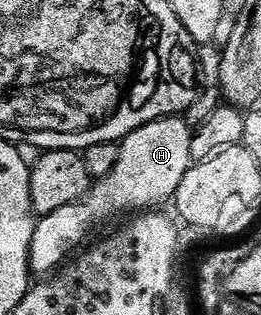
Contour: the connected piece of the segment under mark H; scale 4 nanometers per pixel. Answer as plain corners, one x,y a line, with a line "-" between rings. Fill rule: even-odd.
175,116
141,126
123,138
118,148
116,168
112,168
108,176
97,179
82,201
56,208
56,212
43,214
37,219
30,249
31,271
35,275
42,274
38,276
52,275
83,245
81,242
97,226
112,221
117,214
130,216
135,212
150,212
161,207
158,206
161,202
169,203
192,165
191,133
192,127
186,123
185,117

